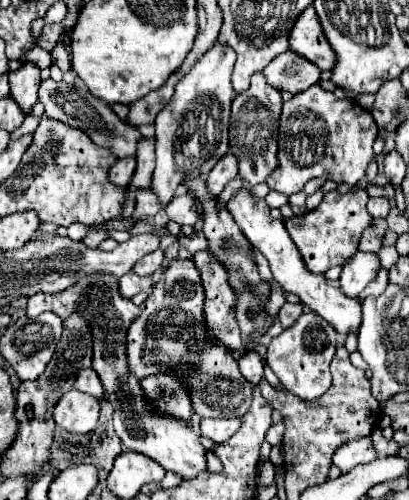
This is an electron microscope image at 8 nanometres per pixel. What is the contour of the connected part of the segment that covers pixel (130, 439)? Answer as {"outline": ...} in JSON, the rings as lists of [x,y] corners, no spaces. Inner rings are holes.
{"outline":[[[94,273],[94,277],[84,277],[70,289],[62,293],[36,293],[28,299],[26,313],[30,317],[38,317],[44,311],[52,311],[58,317],[66,319],[70,313],[82,313],[86,321],[90,321],[90,333],[94,333],[94,353],[92,367],[98,373],[104,391],[108,395],[110,405],[114,407],[114,431],[124,443],[126,449],[144,453],[158,461],[166,471],[176,471],[184,479],[190,479],[206,469],[204,453],[206,449],[200,443],[200,437],[192,433],[186,421],[156,411],[150,407],[150,401],[142,397],[140,377],[134,377],[126,365],[126,329],[130,321],[138,317],[138,305],[130,299],[122,297],[118,289],[118,279],[110,273]]]}

